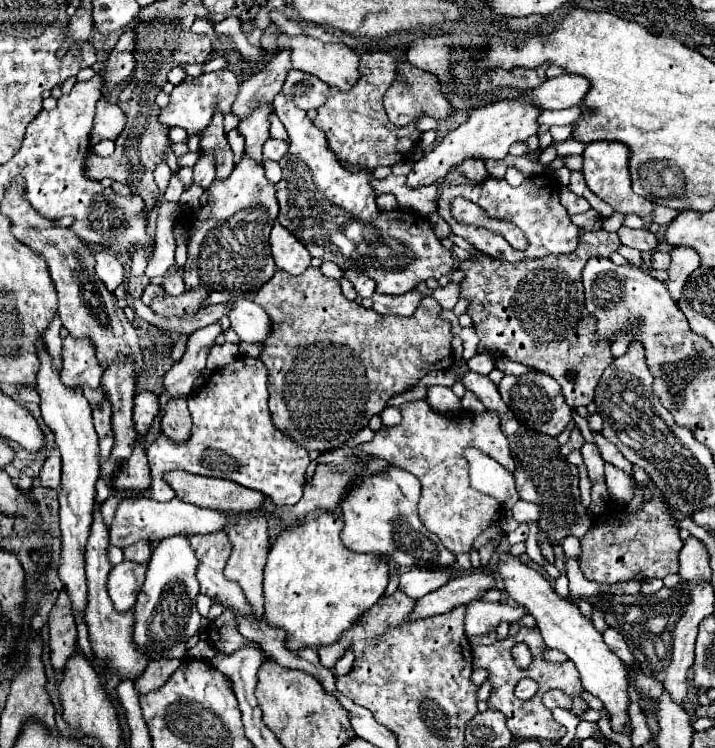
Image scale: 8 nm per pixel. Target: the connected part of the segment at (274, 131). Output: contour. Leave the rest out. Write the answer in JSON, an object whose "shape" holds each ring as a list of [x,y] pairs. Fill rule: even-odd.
{"shape":[[[270,112],[270,134],[272,134],[274,138],[282,138],[282,140],[288,140],[288,134],[286,134],[286,130],[284,130],[282,122],[278,120],[276,112]]]}

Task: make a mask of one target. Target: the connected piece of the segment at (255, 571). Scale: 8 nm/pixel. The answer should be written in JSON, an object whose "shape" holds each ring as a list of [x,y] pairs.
{"shape":[[[258,518],[258,522],[250,522],[246,526],[230,526],[230,530],[226,530],[230,542],[232,542],[232,554],[228,558],[228,564],[224,568],[224,576],[232,582],[236,582],[250,608],[252,608],[252,616],[254,618],[262,618],[264,616],[264,602],[262,602],[262,570],[266,564],[266,556],[270,550],[270,538],[268,538],[268,526],[266,526],[266,518]]]}

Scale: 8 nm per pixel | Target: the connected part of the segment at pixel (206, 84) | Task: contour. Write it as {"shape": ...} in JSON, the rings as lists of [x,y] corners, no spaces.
{"shape":[[[224,68],[224,70],[216,70],[216,72],[208,72],[208,74],[200,74],[198,78],[184,78],[182,84],[178,84],[172,94],[170,94],[170,104],[160,112],[160,122],[166,126],[180,126],[188,132],[188,146],[192,152],[198,150],[198,144],[202,140],[202,134],[206,130],[206,126],[210,124],[210,118],[216,112],[228,114],[232,102],[236,100],[236,94],[240,90],[240,78]]]}

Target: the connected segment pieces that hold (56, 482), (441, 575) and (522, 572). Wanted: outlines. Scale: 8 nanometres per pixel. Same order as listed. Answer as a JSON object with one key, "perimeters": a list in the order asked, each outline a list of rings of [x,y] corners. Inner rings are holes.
{"perimeters":[[[[54,450],[50,454],[50,458],[44,462],[42,470],[40,470],[40,482],[42,482],[42,486],[50,488],[50,490],[58,490],[60,488],[60,472],[62,472],[60,454],[58,454],[58,450]]],[[[412,568],[404,574],[400,574],[400,590],[412,598],[418,600],[424,594],[428,594],[430,590],[436,590],[436,586],[446,584],[450,578],[454,576],[454,572],[450,568],[442,568],[442,570],[418,570]]],[[[504,552],[496,564],[496,574],[502,580],[504,592],[516,600],[516,604],[524,606],[534,618],[536,624],[542,632],[542,638],[548,648],[564,652],[578,668],[582,686],[594,694],[596,698],[602,700],[604,708],[610,714],[610,726],[614,732],[626,732],[626,722],[628,722],[628,682],[626,682],[626,666],[618,662],[618,656],[610,652],[610,648],[604,644],[602,634],[592,626],[588,618],[584,618],[578,610],[578,606],[570,600],[560,598],[548,580],[540,576],[536,570],[520,562],[518,556]]]]}

